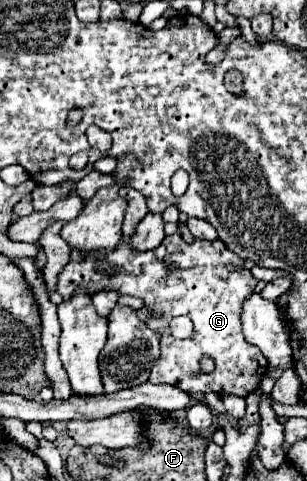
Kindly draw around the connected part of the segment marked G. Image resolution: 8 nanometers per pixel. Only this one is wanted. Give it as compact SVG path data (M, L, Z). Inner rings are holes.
M180 234L166 236L158 248L148 252L136 252L127 240L109 253L100 250L81 256L76 248L72 248L68 263L58 274L56 292L60 292L64 300L70 298L78 286L84 286L90 294L110 288L118 294L140 296L154 312L152 320L146 324L162 334L162 356L154 364L150 382L166 382L184 392L216 392L246 398L260 386L260 380L268 370L266 358L256 346L250 346L244 340L240 326L242 302L252 294L258 280L248 270L228 270L228 264L238 266L242 260L232 250L226 250L220 240L196 240L194 244L186 244ZM182 314L192 318L194 332L186 340L176 340L168 332L166 322ZM202 356L210 356L216 364L210 374L200 370Z

